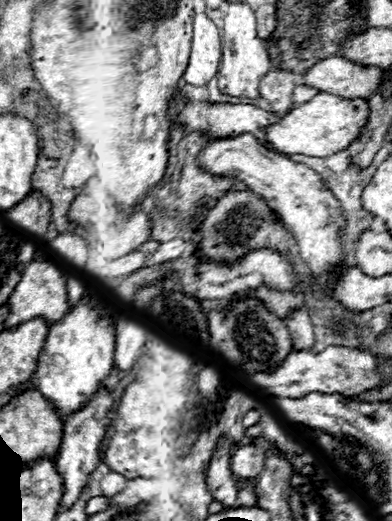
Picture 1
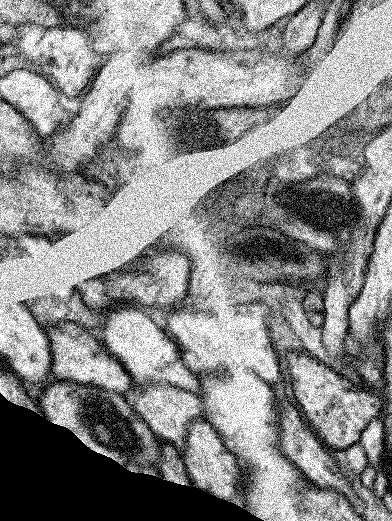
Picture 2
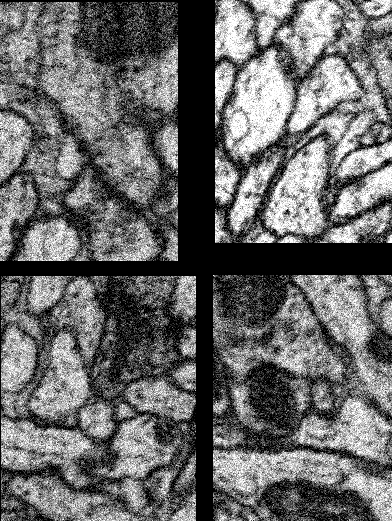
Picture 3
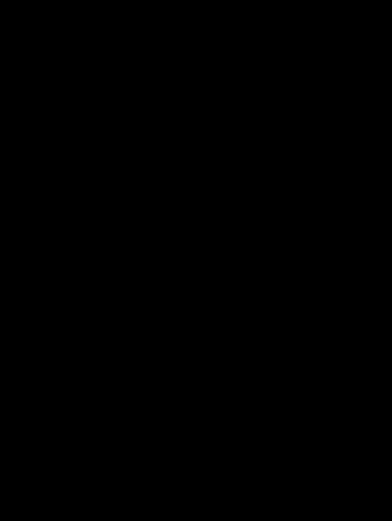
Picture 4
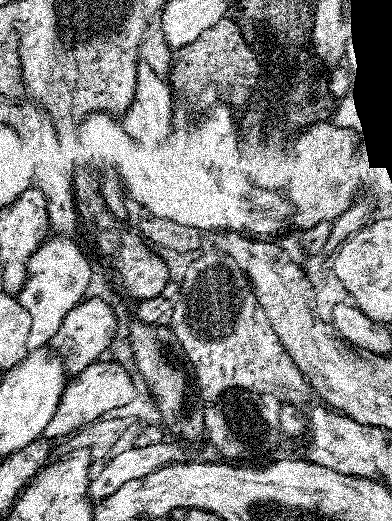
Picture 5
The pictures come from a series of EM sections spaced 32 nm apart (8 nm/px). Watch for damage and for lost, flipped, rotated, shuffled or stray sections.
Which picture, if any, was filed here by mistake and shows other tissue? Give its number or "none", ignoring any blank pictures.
none

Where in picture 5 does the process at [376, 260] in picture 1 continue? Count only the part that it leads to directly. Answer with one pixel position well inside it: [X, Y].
[354, 326]

